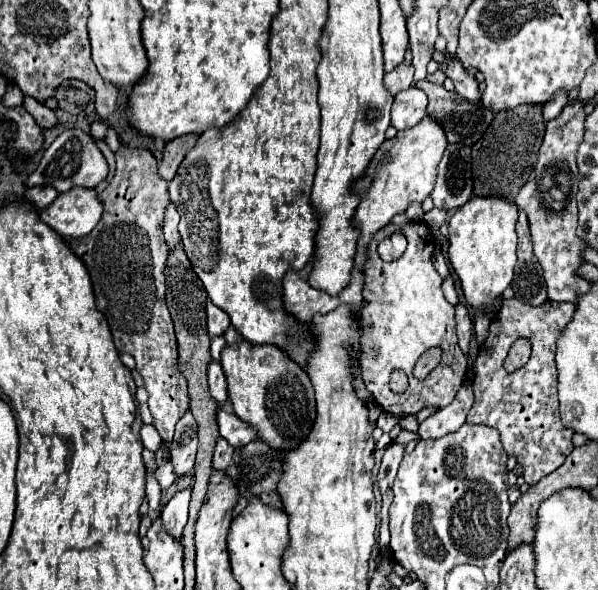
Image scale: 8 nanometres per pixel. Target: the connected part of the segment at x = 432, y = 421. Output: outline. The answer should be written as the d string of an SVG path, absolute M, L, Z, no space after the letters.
M467 380L449 406L439 408L433 416L429 416L419 424L419 430L417 430L419 438L421 440L441 438L449 432L459 430L465 424L465 416L471 410L471 406L473 406L473 388L471 388L471 382Z

